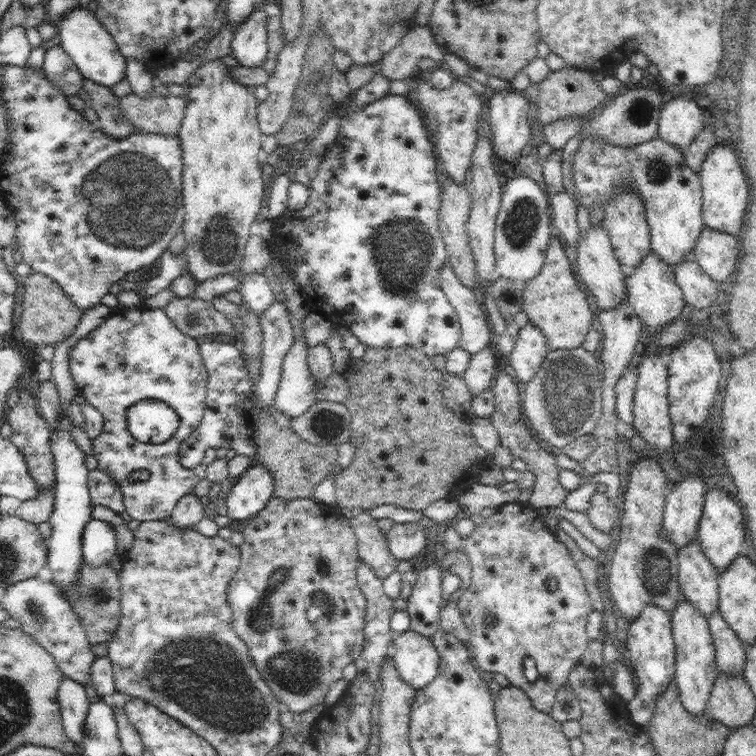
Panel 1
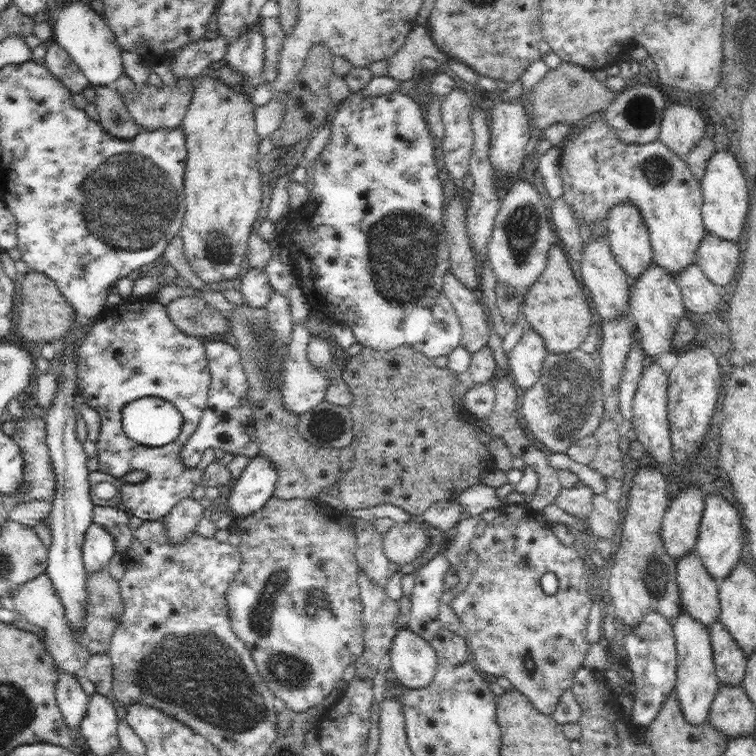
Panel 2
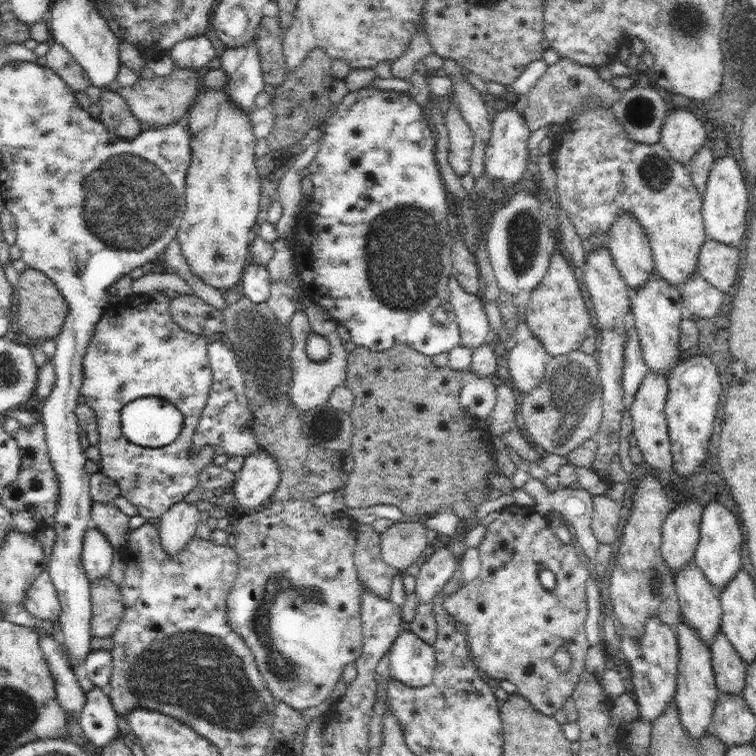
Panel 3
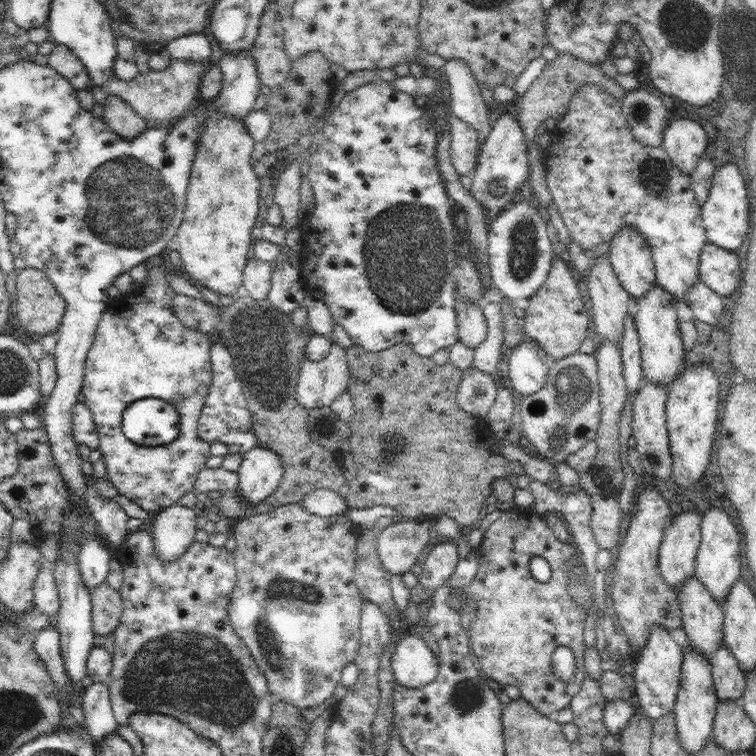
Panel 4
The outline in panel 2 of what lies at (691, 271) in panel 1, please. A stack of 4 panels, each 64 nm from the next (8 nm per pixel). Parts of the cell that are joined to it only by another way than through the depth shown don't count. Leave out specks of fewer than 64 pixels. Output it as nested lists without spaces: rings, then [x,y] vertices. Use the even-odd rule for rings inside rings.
[[[695,262],[675,274],[675,282],[681,290],[683,306],[687,312],[705,314],[715,310],[717,304],[723,302],[723,290],[715,282],[711,282]]]

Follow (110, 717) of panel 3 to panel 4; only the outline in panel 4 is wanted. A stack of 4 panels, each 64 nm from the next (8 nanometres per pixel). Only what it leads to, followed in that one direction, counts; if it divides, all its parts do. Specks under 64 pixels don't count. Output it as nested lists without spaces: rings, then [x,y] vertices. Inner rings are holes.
[[[91,684],[83,690],[81,718],[83,718],[83,728],[87,732],[87,738],[93,744],[101,746],[103,738],[115,734],[117,722],[109,702],[107,684]]]

